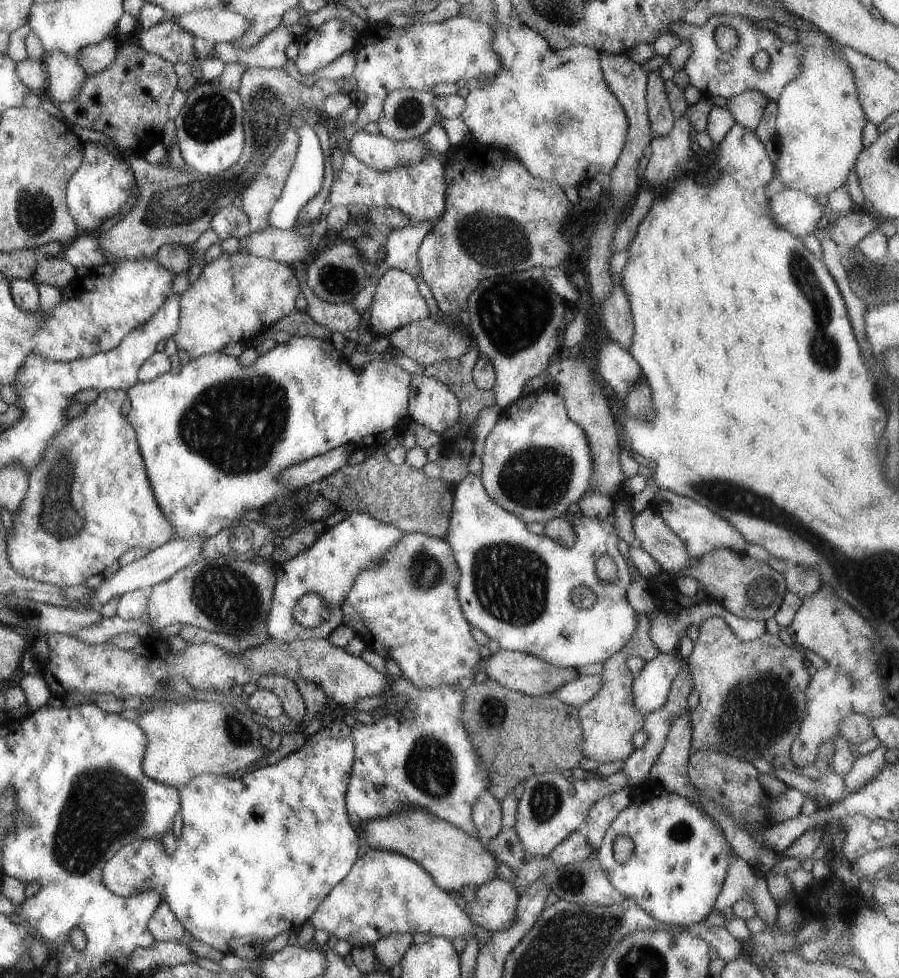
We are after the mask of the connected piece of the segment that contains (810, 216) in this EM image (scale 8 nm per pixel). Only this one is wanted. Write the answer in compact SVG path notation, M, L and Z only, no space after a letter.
M788 188L774 194L769 200L769 209L778 226L801 239L814 236L825 218L823 207L814 195Z

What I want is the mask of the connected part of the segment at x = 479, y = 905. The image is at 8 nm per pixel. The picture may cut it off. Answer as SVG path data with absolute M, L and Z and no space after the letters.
M496 877L475 891L475 901L468 903L473 924L490 933L509 929L513 925L520 896L516 888L501 877Z

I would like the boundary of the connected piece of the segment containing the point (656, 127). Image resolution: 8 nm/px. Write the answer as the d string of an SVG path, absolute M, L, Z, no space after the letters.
M660 69L647 73L647 109L652 136L662 136L672 130L675 118L671 111L668 95L665 91L665 80Z

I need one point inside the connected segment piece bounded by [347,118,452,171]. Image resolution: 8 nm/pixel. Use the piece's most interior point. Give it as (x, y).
(377, 151)

